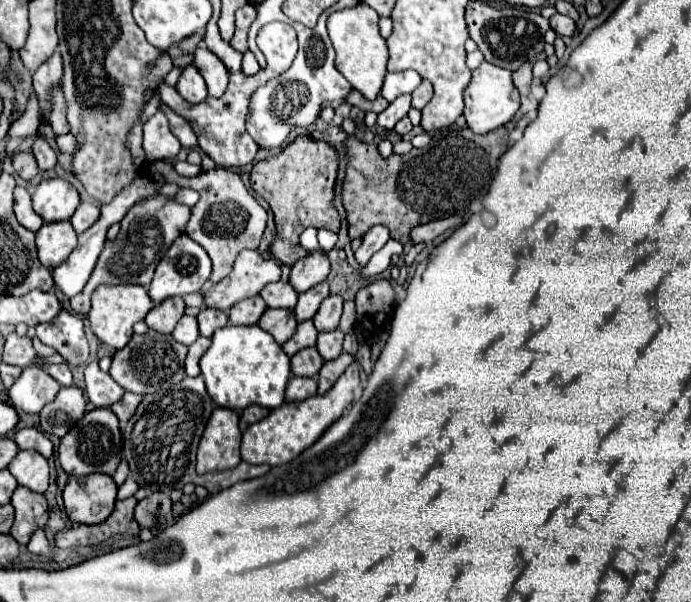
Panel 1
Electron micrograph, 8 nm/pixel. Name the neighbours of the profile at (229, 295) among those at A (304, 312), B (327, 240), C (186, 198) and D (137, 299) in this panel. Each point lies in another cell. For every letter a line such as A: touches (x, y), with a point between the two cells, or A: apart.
A: apart
B: apart
C: apart
D: apart

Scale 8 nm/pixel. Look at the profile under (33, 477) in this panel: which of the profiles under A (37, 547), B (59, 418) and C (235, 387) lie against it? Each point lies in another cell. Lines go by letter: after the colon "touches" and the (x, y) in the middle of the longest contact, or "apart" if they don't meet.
A: apart
B: apart
C: apart

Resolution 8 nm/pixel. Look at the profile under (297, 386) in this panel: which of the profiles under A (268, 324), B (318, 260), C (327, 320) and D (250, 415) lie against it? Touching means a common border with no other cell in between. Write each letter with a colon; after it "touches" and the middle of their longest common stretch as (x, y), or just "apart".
A: apart
B: apart
C: apart
D: apart

